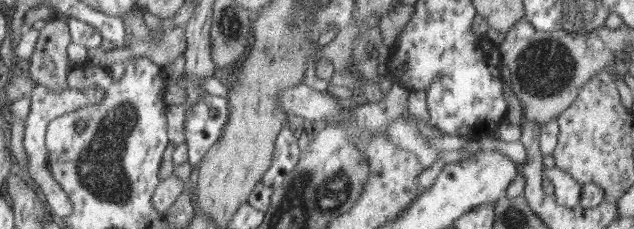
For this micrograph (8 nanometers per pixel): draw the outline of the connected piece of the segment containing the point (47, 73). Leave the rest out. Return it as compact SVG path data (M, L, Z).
M49 19L45 26L39 31L38 41L35 45L32 56L29 58L29 64L25 67L31 78L52 91L62 91L69 87L67 77L67 66L72 64L68 57L68 46L72 43L69 27L65 19Z

